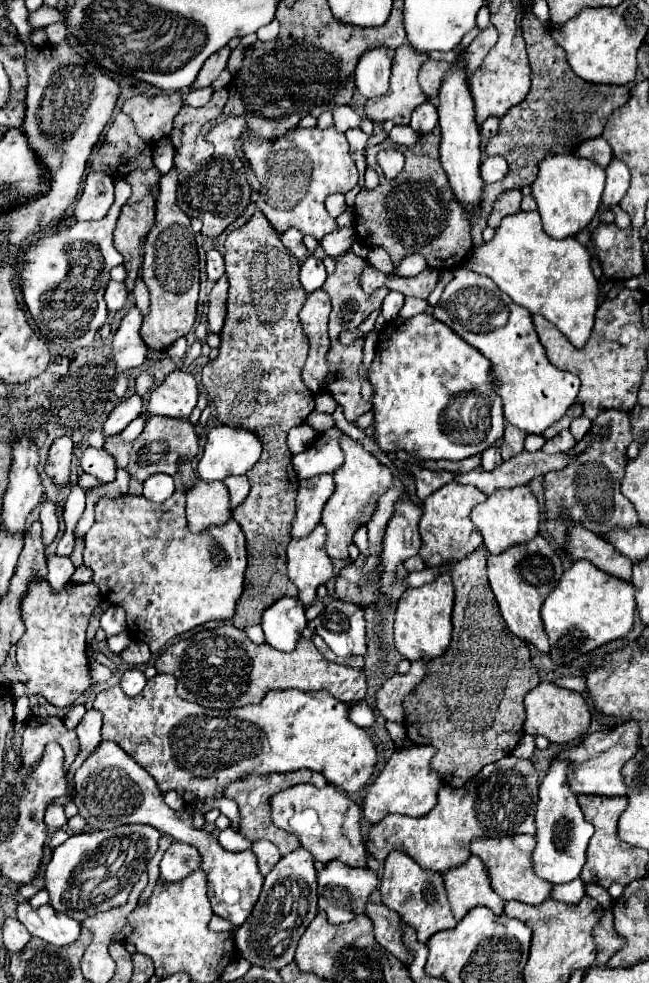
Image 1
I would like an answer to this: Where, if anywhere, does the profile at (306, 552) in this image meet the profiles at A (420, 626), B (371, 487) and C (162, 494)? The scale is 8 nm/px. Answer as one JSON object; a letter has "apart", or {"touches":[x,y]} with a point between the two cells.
{"A":"apart","B":{"touches":[325,541]},"C":"apart"}

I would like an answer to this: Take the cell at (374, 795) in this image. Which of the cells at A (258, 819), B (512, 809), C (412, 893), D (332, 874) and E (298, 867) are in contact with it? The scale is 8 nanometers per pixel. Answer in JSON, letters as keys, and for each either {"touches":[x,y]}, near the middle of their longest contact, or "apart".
{"A":"apart","B":{"touches":[411,815]},"C":"apart","D":"apart","E":"apart"}

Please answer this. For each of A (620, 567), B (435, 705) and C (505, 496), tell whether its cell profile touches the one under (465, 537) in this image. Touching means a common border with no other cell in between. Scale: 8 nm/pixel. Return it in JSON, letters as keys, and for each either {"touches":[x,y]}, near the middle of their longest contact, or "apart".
{"A":"apart","B":{"touches":[468,554]},"C":{"touches":[474,523]}}

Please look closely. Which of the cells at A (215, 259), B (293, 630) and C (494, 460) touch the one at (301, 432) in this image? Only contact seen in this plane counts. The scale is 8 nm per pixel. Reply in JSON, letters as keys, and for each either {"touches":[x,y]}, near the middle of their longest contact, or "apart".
{"A":"apart","B":"apart","C":"apart"}

